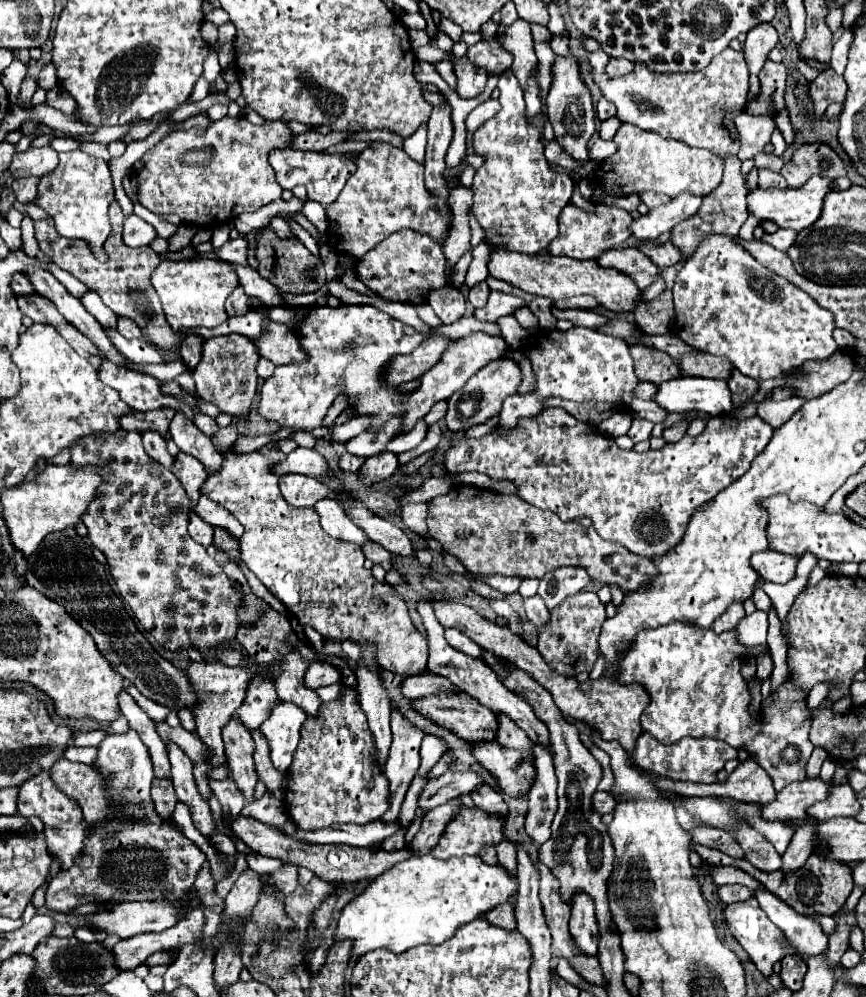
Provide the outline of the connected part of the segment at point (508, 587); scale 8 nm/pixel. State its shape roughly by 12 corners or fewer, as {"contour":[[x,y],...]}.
{"contour":[[490,576],[476,578],[500,590],[504,594],[514,594],[520,586],[520,578],[516,576]]}

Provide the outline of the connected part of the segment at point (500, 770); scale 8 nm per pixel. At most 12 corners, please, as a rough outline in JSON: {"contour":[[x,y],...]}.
{"contour":[[474,742],[472,754],[510,798],[536,780],[534,762],[498,742]]}

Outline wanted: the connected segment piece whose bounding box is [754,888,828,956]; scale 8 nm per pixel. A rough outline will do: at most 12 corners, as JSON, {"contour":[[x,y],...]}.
{"contour":[[764,888],[754,898],[806,956],[826,950],[818,922]]}

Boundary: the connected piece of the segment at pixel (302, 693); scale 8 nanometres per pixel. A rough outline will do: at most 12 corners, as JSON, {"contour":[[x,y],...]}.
{"contour":[[298,650],[274,662],[282,702],[318,716],[322,700],[304,686],[308,662]]}

